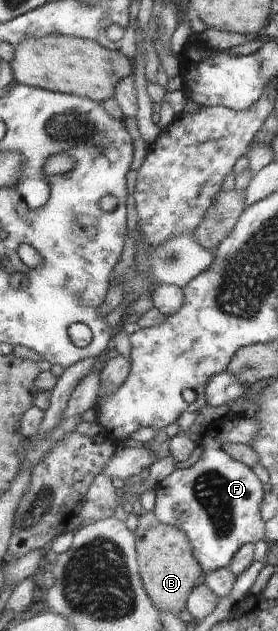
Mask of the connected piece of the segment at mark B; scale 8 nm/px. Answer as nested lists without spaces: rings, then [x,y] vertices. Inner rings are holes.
[[[148,512],[140,517],[140,524],[135,532],[139,540],[141,575],[144,578],[145,589],[153,598],[157,609],[180,615],[188,610],[193,590],[201,584],[206,584],[208,580],[207,570],[197,560],[192,541],[183,528],[165,524],[155,512]]]

